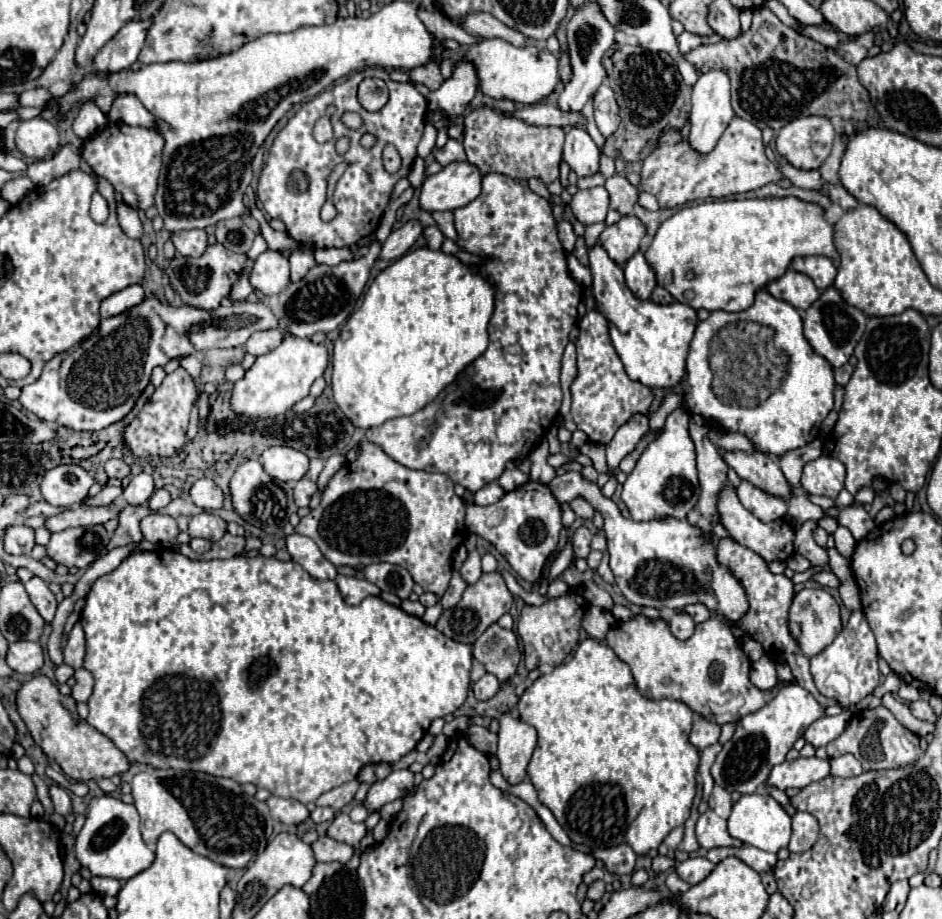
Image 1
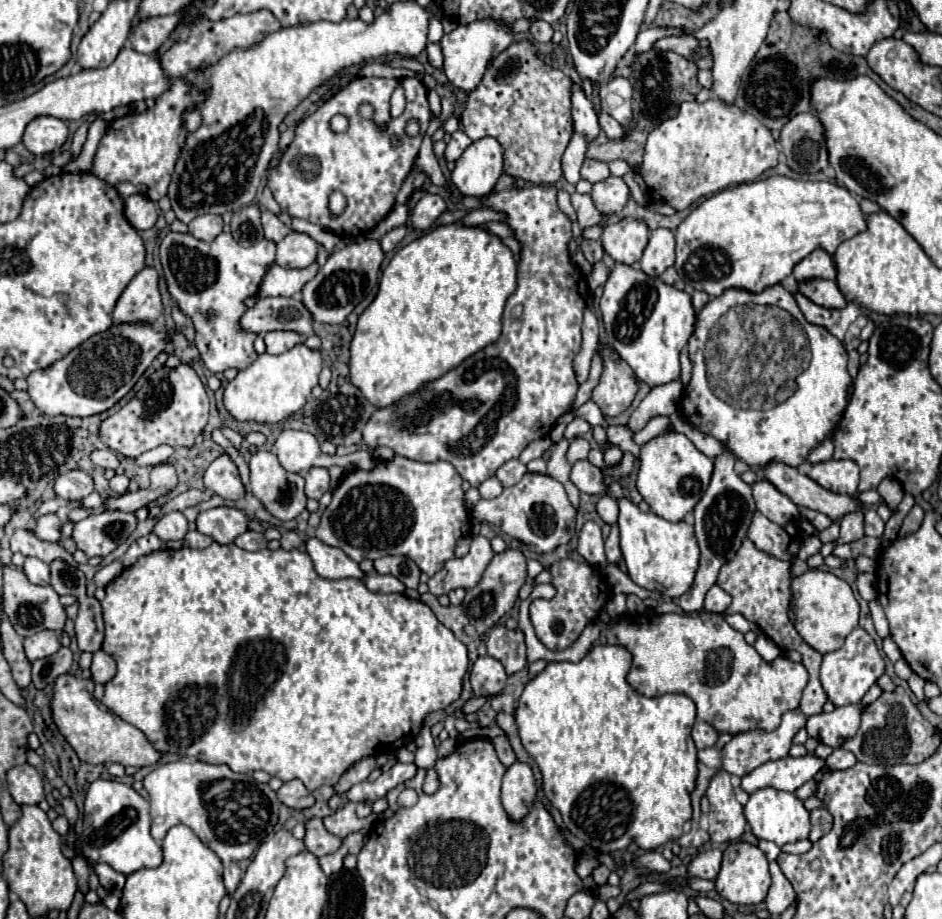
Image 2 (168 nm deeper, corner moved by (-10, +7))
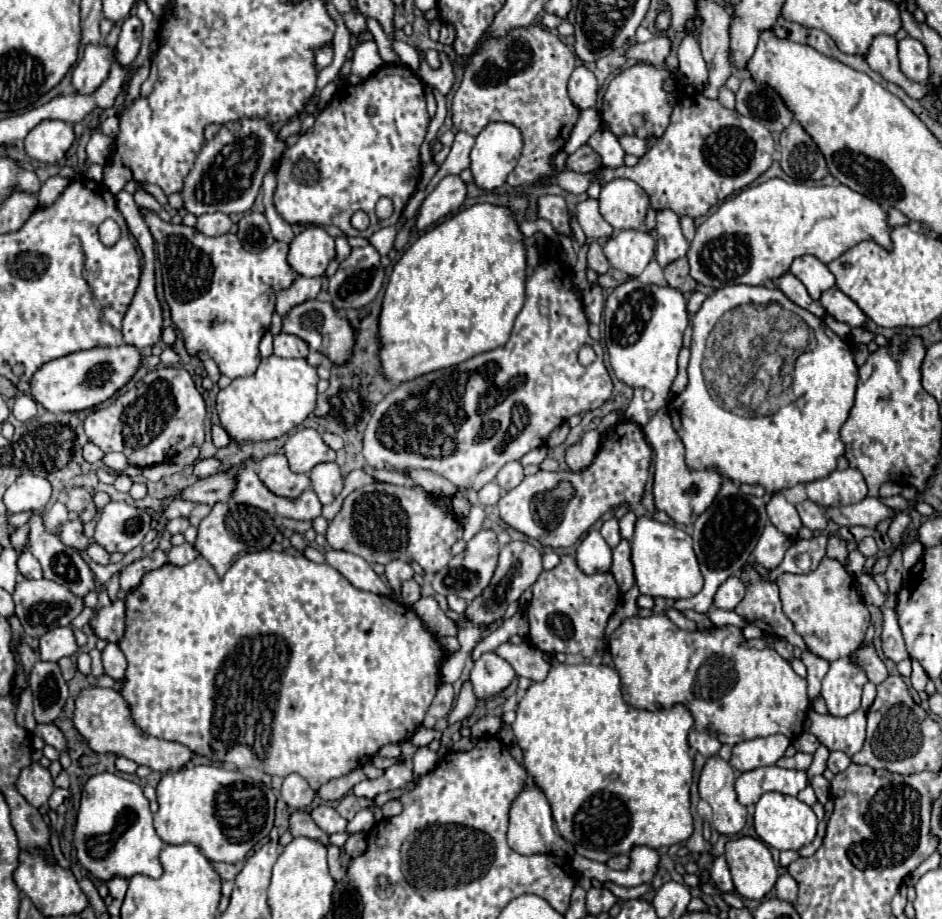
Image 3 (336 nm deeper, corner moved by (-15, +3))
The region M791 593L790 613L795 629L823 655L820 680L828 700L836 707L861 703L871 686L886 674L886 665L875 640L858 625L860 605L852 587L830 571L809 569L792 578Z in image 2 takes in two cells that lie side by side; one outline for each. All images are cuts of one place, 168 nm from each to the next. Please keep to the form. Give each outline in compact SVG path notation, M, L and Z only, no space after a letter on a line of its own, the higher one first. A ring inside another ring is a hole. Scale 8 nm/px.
M809 569L792 578L791 593L791 618L803 640L821 655L839 650L860 619L860 605L852 587L830 571Z
M857 625L845 638L845 643L835 650L823 655L820 664L820 680L828 700L834 706L845 706L847 704L861 703L861 699L871 686L874 686L879 678L885 673L885 661L883 661L875 640L871 638L861 626Z

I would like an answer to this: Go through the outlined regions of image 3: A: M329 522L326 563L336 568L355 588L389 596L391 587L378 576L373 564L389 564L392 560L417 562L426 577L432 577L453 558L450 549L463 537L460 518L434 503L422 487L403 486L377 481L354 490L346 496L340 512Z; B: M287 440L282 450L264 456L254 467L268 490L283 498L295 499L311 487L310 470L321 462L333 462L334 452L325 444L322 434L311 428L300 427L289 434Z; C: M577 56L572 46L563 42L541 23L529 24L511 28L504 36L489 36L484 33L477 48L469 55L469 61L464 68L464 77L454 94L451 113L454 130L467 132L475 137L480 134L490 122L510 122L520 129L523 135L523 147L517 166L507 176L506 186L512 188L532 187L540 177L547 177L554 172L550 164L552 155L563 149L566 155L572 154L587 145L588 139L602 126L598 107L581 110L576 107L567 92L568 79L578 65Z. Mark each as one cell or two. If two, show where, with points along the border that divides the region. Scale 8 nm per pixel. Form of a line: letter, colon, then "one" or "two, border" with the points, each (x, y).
A: two, border (326, 548), (358, 553), (371, 565)
B: two, border (282, 450), (288, 465), (294, 471), (307, 474)
C: two, border (580, 111), (569, 136), (563, 144), (563, 148)

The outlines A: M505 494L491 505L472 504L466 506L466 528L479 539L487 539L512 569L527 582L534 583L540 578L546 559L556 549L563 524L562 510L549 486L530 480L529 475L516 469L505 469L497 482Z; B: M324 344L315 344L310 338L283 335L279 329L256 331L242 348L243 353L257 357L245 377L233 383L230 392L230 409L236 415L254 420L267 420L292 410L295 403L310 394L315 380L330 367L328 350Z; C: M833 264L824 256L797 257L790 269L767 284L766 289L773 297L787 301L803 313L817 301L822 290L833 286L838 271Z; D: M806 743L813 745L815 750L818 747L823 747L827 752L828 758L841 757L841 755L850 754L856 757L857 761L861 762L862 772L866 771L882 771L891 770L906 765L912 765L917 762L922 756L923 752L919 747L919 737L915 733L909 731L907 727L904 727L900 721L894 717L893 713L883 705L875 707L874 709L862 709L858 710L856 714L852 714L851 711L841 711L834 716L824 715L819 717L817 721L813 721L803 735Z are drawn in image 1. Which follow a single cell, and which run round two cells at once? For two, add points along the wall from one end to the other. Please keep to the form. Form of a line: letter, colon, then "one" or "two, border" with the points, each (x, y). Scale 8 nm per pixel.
A: two, border (529, 480), (517, 487), (505, 492)
B: two, border (285, 335), (274, 348), (257, 357)
C: two, border (790, 268), (792, 267), (806, 274), (820, 291)
D: two, border (852, 714), (844, 729), (824, 748)

